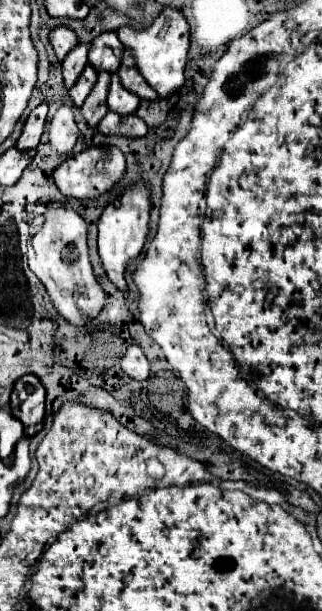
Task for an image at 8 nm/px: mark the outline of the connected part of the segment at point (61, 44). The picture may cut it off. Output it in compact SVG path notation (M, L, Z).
M57 27L57 29L53 29L51 35L49 35L49 39L51 39L51 45L53 45L55 55L57 55L59 61L63 61L63 57L65 57L75 45L79 45L77 35L75 35L71 29L67 29L67 27Z

